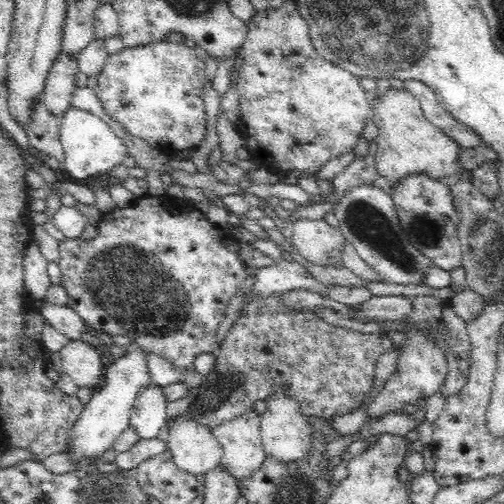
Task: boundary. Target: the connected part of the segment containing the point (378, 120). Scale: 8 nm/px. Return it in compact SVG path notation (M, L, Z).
M390 89L385 96L372 103L372 118L378 127L376 168L380 175L390 179L402 178L411 171L426 171L432 178L449 183L470 181L472 170L460 162L462 146L430 122L421 103L405 89Z

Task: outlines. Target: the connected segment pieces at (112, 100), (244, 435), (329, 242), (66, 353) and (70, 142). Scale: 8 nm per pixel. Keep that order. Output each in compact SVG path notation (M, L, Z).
M159 39L109 55L98 75L96 95L124 128L163 154L192 150L205 137L204 63L179 39Z
M254 408L248 409L242 416L234 418L234 421L220 423L219 426L212 427L213 436L223 449L223 456L219 461L219 470L228 474L232 480L238 484L252 478L262 470L264 462L267 460L261 436L261 414Z
M323 219L297 220L292 226L292 245L309 262L323 267L330 266L328 250L343 251L347 243L342 232Z
M69 341L59 350L63 372L80 387L94 387L102 376L102 363L94 346L84 341Z
M70 105L58 117L59 141L65 156L64 170L70 180L81 183L90 176L106 174L122 167L122 161L128 154L127 146L98 115Z

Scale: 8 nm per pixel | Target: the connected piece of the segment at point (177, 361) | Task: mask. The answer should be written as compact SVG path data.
M140 192L140 196L130 206L119 207L113 209L109 213L105 213L98 224L98 236L92 240L82 240L82 238L65 239L60 242L61 257L59 258L59 267L63 274L61 285L64 286L68 299L66 306L73 308L85 322L86 326L96 334L101 336L113 336L121 334L128 336L133 340L134 345L148 350L170 360L180 370L186 374L183 383L187 390L199 387L205 380L194 366L194 356L202 353L215 353L219 350L218 344L218 326L224 320L224 312L228 308L230 298L235 295L240 285L244 283L245 278L248 276L246 273L246 265L238 256L238 241L228 232L216 229L207 219L207 215L202 211L194 208L194 206L187 206L176 201L174 198L169 197L167 194L159 197L150 197Z

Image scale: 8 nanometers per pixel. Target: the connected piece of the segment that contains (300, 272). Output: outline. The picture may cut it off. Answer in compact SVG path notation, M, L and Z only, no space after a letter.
M280 261L278 264L262 267L255 275L254 289L261 294L306 289L323 297L329 296L330 284L318 281L302 265L296 262Z

